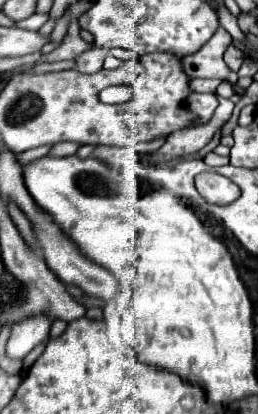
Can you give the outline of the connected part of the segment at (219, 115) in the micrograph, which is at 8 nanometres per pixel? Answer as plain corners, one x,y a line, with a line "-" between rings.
218,98
218,100
220,100
220,104
218,104
216,112
206,124
202,124
196,130
178,130
178,132
174,132
172,136
168,136
168,140
162,148
158,148
156,152
146,154
144,162
154,164
158,160
160,164
168,164
176,158
184,158
184,156
190,156
190,154
202,150
212,140
212,136
218,130
222,130
222,126
230,120
232,110
234,110
232,100
226,100
226,98

